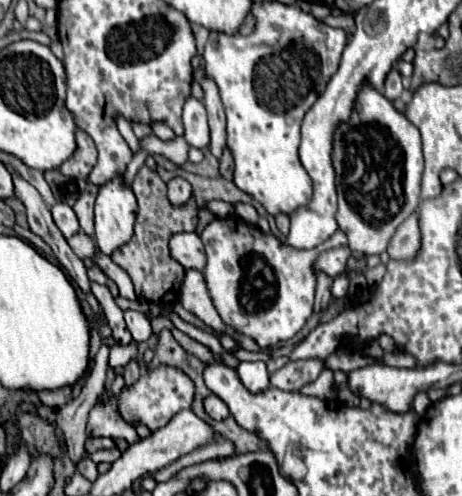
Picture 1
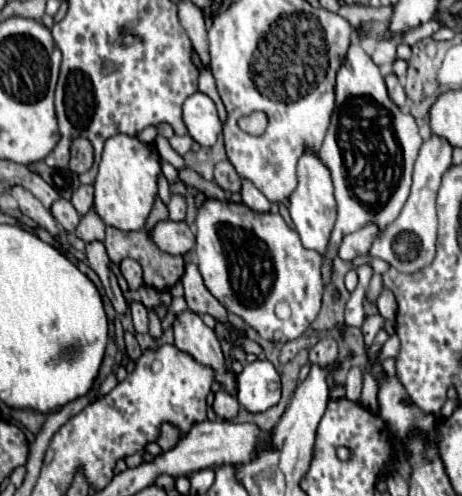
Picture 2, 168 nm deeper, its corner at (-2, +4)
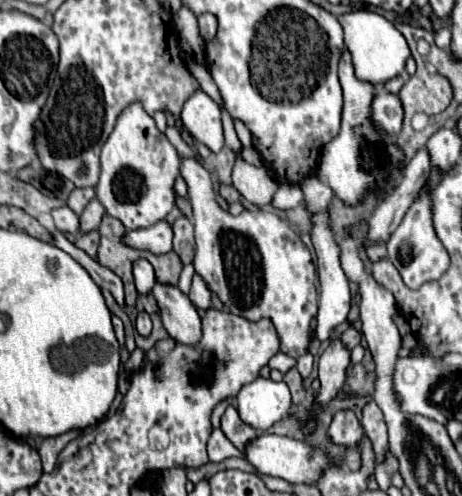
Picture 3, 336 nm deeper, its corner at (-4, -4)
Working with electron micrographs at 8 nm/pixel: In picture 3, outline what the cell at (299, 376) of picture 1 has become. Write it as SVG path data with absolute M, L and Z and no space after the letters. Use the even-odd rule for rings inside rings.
M348 328L344 334L342 334L342 338L340 338L340 342L344 344L344 348L348 348L348 350L352 350L354 346L358 346L360 344L360 332L358 330L354 330L354 328Z

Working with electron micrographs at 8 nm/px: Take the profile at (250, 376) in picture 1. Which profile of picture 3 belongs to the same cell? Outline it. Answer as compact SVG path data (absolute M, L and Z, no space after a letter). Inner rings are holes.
M262 376L250 384L244 384L236 400L240 418L260 432L280 422L292 406L288 386L284 382L274 382Z

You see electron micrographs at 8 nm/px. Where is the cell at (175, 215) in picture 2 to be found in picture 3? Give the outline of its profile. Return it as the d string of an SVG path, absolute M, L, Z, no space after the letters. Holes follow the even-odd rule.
M180 216L174 224L174 252L182 258L184 264L192 262L194 258L194 226L186 216Z

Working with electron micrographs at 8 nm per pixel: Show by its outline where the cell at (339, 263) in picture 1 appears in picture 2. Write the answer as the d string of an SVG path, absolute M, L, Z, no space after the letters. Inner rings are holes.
M366 224L358 232L344 236L344 240L338 248L340 258L342 260L354 260L356 256L368 254L368 250L370 250L370 246L378 234L380 234L380 228L376 228L376 224Z

